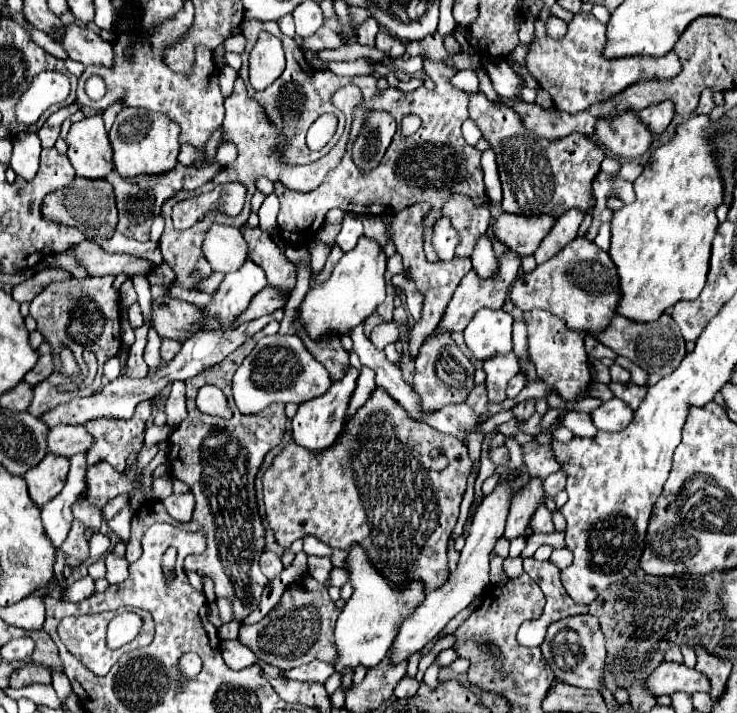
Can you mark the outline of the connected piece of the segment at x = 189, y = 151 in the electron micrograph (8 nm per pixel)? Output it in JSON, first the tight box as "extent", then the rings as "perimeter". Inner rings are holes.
{"extent":[177,143,203,164],"perimeter":[[[185,143],[180,147],[179,156],[177,160],[182,164],[191,164],[193,160],[200,159],[203,160],[203,153],[201,150],[194,148],[193,146]]]}

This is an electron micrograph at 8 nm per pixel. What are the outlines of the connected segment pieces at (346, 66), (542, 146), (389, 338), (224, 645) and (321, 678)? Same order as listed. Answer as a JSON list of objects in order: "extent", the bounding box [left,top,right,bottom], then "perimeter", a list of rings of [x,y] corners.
[{"extent":[329,58,371,76],"perimeter":[[[357,58],[351,62],[331,62],[329,70],[339,76],[363,76],[371,74],[371,64],[365,58]]]},{"extent":[469,92,605,216],"perimeter":[[[483,92],[469,94],[469,116],[477,122],[483,138],[491,142],[491,150],[497,156],[505,212],[523,216],[561,216],[569,208],[581,208],[583,212],[589,210],[591,182],[605,158],[605,152],[595,142],[577,132],[559,140],[539,138],[521,124],[519,116],[509,106],[491,102]]]},{"extent":[369,322,399,350],"perimeter":[[[381,322],[373,328],[369,338],[371,338],[371,342],[375,344],[377,350],[383,350],[389,342],[395,342],[399,338],[399,330],[393,322]]]},{"extent":[221,640,259,670],"perimeter":[[[221,640],[221,652],[223,652],[223,658],[225,658],[227,666],[235,668],[235,670],[245,668],[247,664],[259,662],[253,656],[253,652],[247,646],[243,646],[239,640]]]},{"extent":[285,662,333,682],"perimeter":[[[309,662],[299,668],[291,668],[285,672],[287,678],[291,680],[301,680],[301,682],[325,682],[333,674],[333,664],[331,662]]]}]

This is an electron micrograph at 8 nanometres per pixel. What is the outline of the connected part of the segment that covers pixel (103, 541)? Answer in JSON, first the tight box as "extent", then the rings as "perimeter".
{"extent":[89,533,110,558],"perimeter":[[[101,533],[95,534],[89,541],[89,555],[92,558],[100,558],[105,555],[110,547],[110,537]]]}

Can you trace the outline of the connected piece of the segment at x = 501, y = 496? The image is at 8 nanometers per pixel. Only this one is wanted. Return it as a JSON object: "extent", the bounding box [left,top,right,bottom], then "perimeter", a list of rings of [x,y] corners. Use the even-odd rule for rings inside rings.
{"extent":[391,470,519,664],"perimeter":[[[511,470],[505,476],[501,476],[501,480],[497,482],[495,490],[487,496],[483,496],[483,500],[477,506],[477,512],[473,516],[473,524],[471,524],[471,532],[465,538],[465,546],[461,550],[461,558],[457,564],[457,570],[449,576],[449,580],[439,588],[427,594],[425,604],[421,604],[421,608],[417,608],[417,612],[405,620],[405,624],[401,626],[395,644],[391,646],[391,664],[399,664],[403,660],[409,660],[415,652],[419,652],[429,640],[433,640],[445,626],[447,622],[459,614],[465,606],[471,604],[471,600],[481,594],[487,586],[489,586],[489,554],[497,542],[499,536],[503,536],[505,530],[505,520],[509,516],[509,506],[513,500],[513,480],[517,476],[519,470]]]}

